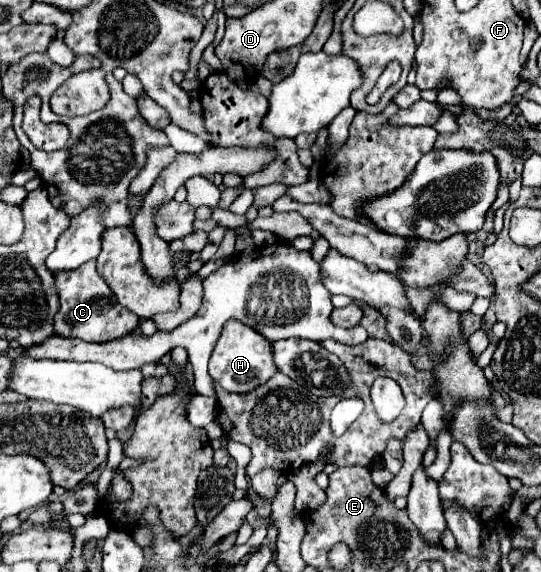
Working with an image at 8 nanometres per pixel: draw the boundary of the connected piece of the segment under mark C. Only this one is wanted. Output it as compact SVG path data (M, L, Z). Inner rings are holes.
M86 261L76 271L58 273L54 277L60 295L60 311L54 319L56 335L76 337L90 343L104 343L110 339L124 337L136 329L138 317L132 315L126 307L120 307L120 303L116 303L112 289L96 271L96 261Z

